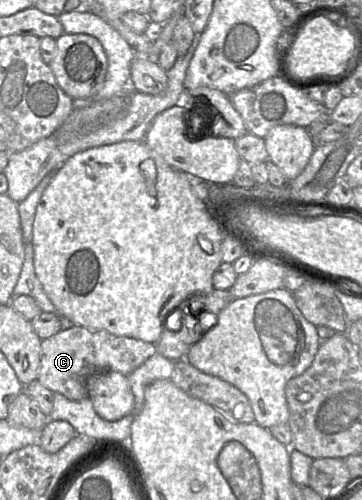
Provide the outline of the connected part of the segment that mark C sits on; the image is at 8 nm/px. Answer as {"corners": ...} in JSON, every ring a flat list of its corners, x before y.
{"corners":[[73,326,70,329,62,329,55,335,41,341,41,360,37,380,52,392,61,393,68,399,77,401,87,397,86,380,90,375,96,372,118,371,128,376,156,352,156,344,153,343,130,337,115,336,106,330]]}

